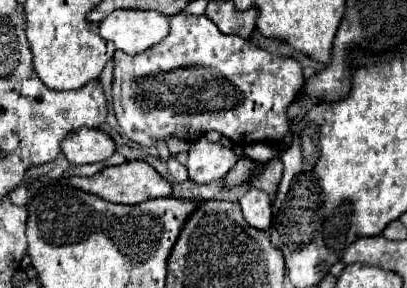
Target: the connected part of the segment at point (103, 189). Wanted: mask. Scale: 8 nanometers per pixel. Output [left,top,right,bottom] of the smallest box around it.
[65,160,171,204]

